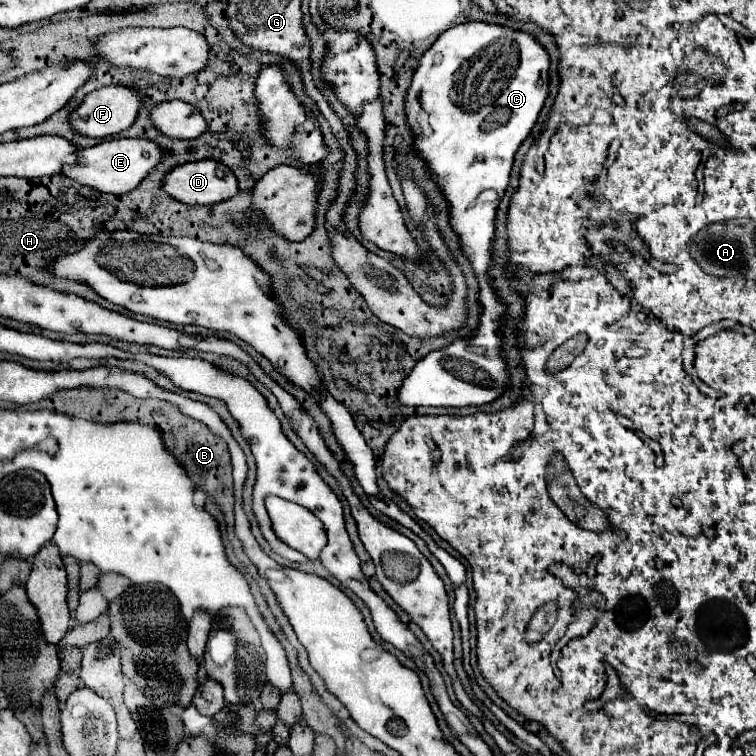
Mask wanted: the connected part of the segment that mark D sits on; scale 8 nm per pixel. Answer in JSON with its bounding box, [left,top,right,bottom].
[163,160,239,206]

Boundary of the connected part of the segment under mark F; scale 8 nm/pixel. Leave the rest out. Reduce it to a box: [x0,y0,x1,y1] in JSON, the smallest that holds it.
[69,86,141,138]

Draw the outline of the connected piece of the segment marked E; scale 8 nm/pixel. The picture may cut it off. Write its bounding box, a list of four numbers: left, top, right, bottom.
[61,138,163,194]

